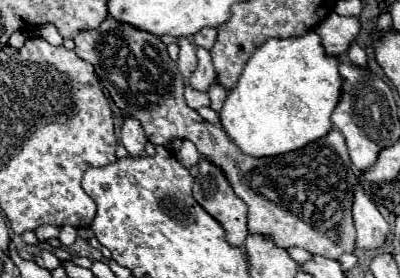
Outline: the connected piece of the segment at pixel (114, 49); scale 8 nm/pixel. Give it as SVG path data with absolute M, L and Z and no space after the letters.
M107 16L97 30L79 32L75 44L77 56L95 66L101 84L109 90L117 108L141 122L151 144L167 144L175 138L191 140L203 156L217 160L225 168L233 190L249 206L247 226L251 234L267 234L283 248L301 246L325 258L339 258L345 252L353 252L355 226L351 204L357 174L341 132L331 130L325 138L295 152L255 158L241 152L221 126L209 124L185 104L183 76L159 36Z

